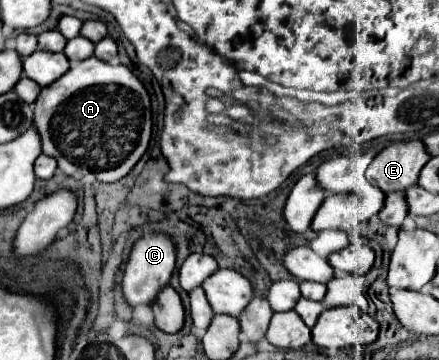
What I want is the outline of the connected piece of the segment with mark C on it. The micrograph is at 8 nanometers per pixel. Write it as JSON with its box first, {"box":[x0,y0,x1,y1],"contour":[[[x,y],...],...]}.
{"box":[123,233,175,305],"contour":[[[145,233],[141,235],[129,253],[129,261],[125,265],[123,273],[123,295],[129,301],[129,305],[139,305],[139,303],[151,303],[157,297],[157,291],[161,291],[171,273],[175,269],[175,243],[167,233]]]}

